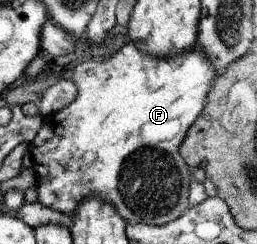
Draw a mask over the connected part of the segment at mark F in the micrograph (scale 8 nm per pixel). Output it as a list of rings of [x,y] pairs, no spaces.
[[[129,41],[120,48],[112,56],[101,59],[89,59],[81,63],[72,70],[71,80],[77,85],[77,97],[71,105],[67,105],[63,109],[51,114],[48,118],[44,118],[43,125],[39,133],[36,135],[32,148],[29,152],[35,163],[36,185],[34,190],[37,192],[35,201],[39,201],[41,205],[67,213],[70,215],[75,209],[79,208],[81,203],[85,201],[85,197],[101,197],[107,203],[112,203],[113,207],[120,212],[122,216],[131,224],[144,223],[145,225],[162,226],[167,223],[175,222],[181,215],[187,214],[187,191],[189,191],[189,169],[183,161],[184,156],[180,151],[180,147],[184,143],[184,139],[188,135],[193,123],[200,117],[204,111],[204,107],[208,103],[208,94],[211,93],[212,87],[219,77],[220,69],[213,67],[212,60],[209,55],[205,55],[205,51],[199,51],[199,47],[195,46],[193,51],[187,51],[185,55],[175,55],[169,59],[155,59],[149,57],[147,53],[141,53],[136,41]]]

